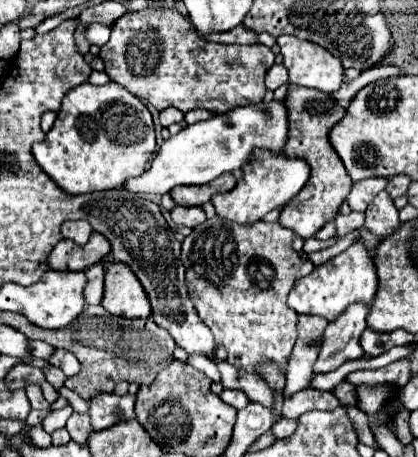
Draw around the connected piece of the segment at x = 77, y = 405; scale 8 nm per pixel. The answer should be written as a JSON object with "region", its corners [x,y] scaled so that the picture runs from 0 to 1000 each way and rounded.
{"region":[[[148,847],[141,856],[144,864],[163,875],[175,897],[189,904],[203,904],[213,895],[213,882],[196,873],[184,860],[177,856]]]}

